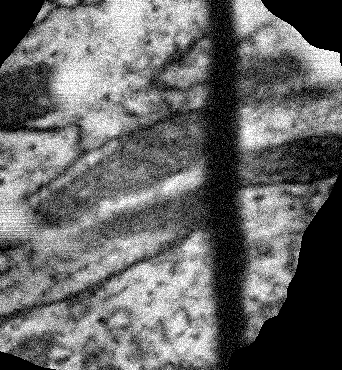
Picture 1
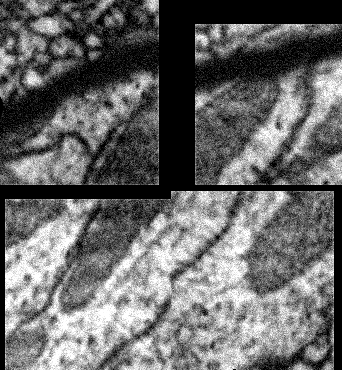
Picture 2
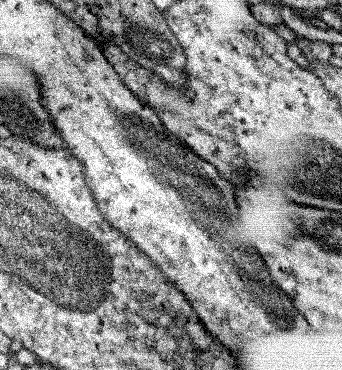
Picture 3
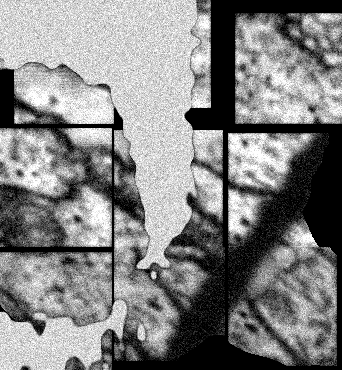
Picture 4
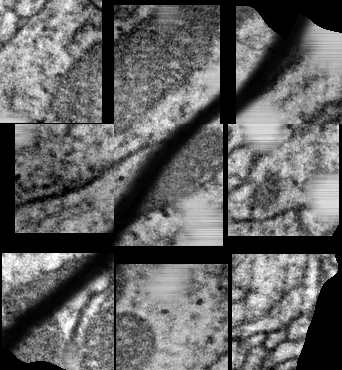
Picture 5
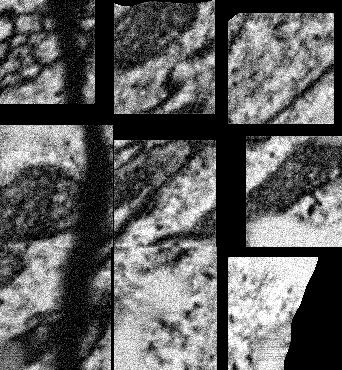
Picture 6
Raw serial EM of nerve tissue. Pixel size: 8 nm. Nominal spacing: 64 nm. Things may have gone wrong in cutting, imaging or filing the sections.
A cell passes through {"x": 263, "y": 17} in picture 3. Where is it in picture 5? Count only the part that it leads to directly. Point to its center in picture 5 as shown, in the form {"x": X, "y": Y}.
{"x": 300, "y": 327}

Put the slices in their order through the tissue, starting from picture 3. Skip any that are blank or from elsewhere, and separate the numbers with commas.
3, 5, 2, 1, 6, 4

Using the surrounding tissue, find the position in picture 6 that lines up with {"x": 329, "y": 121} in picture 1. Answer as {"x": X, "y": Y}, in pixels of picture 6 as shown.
{"x": 304, "y": 115}

